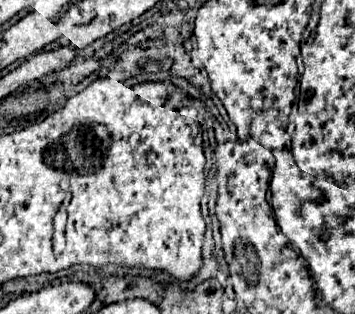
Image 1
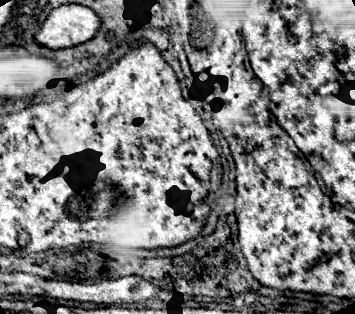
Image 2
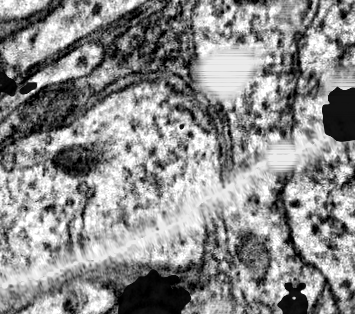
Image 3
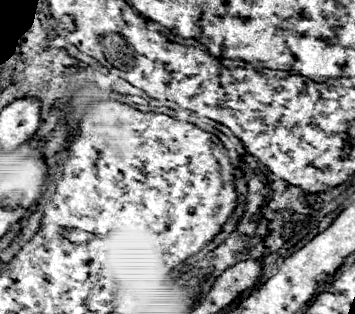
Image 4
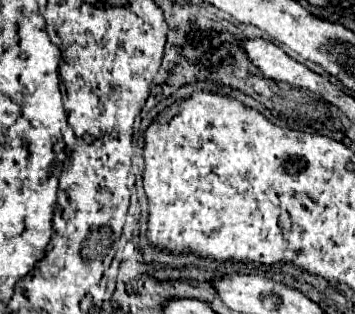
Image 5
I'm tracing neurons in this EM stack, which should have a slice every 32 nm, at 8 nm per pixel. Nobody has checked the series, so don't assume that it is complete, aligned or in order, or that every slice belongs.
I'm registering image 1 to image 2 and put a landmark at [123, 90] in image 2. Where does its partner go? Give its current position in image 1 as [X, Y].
[149, 236]

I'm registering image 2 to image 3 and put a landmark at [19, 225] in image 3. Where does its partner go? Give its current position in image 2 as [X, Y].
[1, 175]

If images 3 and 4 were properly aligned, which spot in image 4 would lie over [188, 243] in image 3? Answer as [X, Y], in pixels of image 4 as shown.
[103, 113]

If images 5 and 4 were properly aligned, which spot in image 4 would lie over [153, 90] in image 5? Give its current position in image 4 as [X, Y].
[249, 155]

